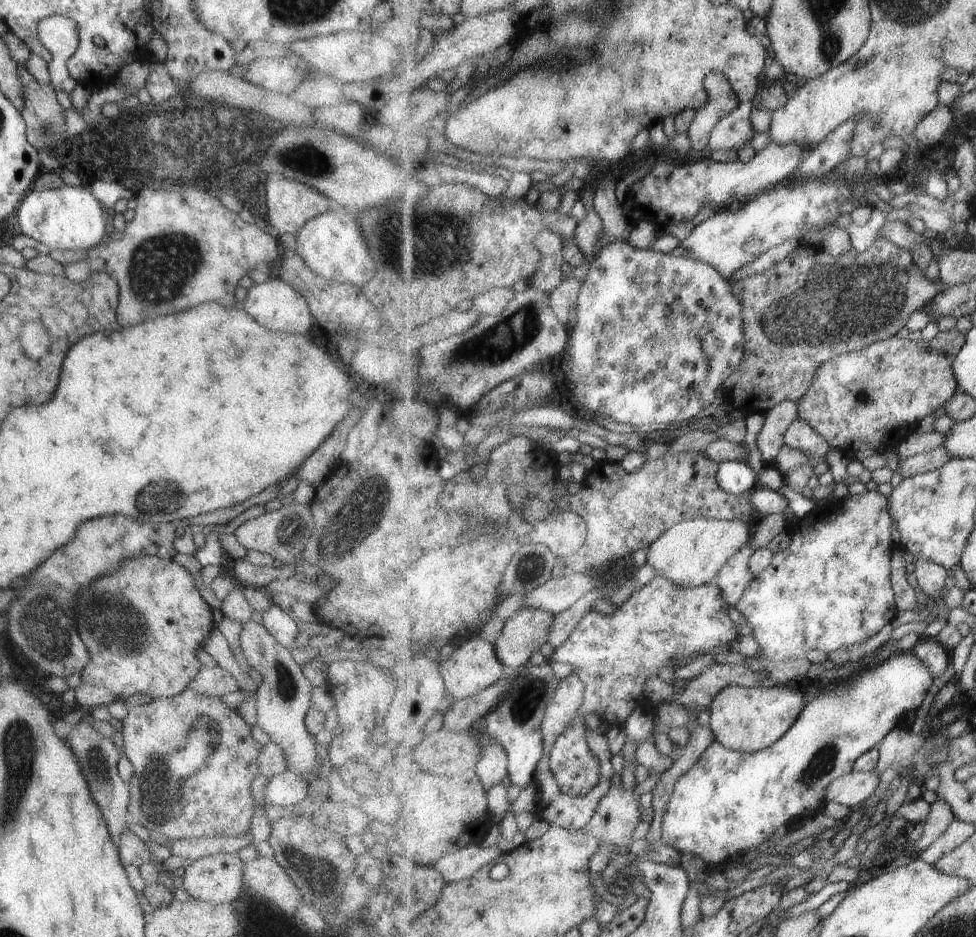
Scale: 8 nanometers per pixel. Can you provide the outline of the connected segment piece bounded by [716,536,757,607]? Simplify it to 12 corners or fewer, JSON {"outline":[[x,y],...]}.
{"outline":[[749,542],[723,566],[716,582],[731,607],[757,574],[749,568]]}

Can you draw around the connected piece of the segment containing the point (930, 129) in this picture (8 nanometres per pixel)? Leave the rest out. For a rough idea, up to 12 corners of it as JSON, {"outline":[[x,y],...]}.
{"outline":[[939,104],[921,122],[914,142],[938,144],[953,126],[953,110]]}

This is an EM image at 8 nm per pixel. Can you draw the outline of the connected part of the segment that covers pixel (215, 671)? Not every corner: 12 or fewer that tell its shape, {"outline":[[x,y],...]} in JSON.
{"outline":[[218,665],[199,666],[187,689],[211,697],[237,692]]}

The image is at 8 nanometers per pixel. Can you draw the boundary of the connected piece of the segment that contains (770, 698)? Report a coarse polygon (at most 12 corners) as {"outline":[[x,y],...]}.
{"outline":[[792,683],[725,688],[710,707],[716,741],[755,753],[803,713]]}

